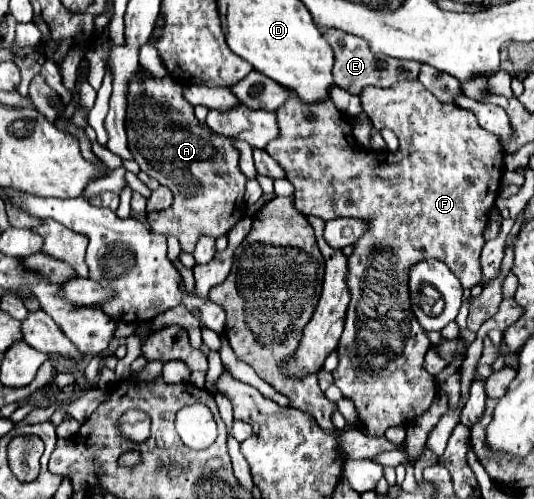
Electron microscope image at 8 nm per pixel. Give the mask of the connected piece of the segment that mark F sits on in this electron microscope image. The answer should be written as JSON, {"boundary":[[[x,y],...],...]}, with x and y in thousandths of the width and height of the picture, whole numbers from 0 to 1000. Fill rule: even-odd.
{"boundary":[[[745,164],[745,172],[734,172],[734,176],[723,176],[723,180],[715,180],[715,176],[682,176],[682,180],[678,180],[678,184],[674,184],[674,200],[678,200],[678,216],[682,216],[682,224],[689,224],[689,232],[693,232],[693,240],[697,240],[697,248],[700,248],[700,257],[727,257],[727,261],[734,261],[734,265],[738,265],[738,269],[742,269],[742,273],[745,273],[745,281],[749,281],[749,301],[745,301],[745,305],[742,305],[742,309],[738,309],[738,313],[734,313],[734,325],[730,325],[730,349],[708,349],[708,337],[712,337],[712,333],[715,333],[715,325],[684,325],[684,309],[689,309],[689,307],[691,307],[691,309],[695,309],[695,307],[697,307],[697,305],[684,305],[684,307],[680,307],[680,317],[678,317],[678,325],[637,325],[637,293],[633,293],[633,265],[607,265],[607,240],[577,240],[577,208],[569,208],[569,204],[566,204],[566,200],[562,200],[562,196],[558,196],[558,192],[554,192],[554,188],[543,188],[543,196],[539,196],[539,204],[536,204],[536,208],[532,208],[532,212],[528,212],[528,216],[521,216],[521,224],[517,224],[517,228],[521,228],[521,248],[524,248],[524,261],[528,261],[528,269],[524,269],[524,273],[521,273],[521,277],[517,277],[517,285],[506,285],[506,289],[502,289],[502,293],[498,293],[498,305],[502,305],[502,309],[506,309],[506,313],[509,313],[509,317],[513,317],[513,321],[517,321],[517,325],[521,325],[521,329],[524,329],[524,333],[528,333],[528,341],[532,341],[532,345],[536,345],[536,357],[539,357],[539,361],[543,361],[543,365],[547,365],[547,369],[551,369],[551,377],[554,377],[554,385],[551,385],[551,401],[554,401],[554,417],[558,417],[558,421],[562,421],[562,425],[569,425],[569,429],[584,429],[584,433],[603,433],[603,437],[633,437],[633,433],[652,433],[652,437],[678,437],[678,441],[685,441],[685,445],[693,445],[693,457],[689,457],[689,465],[685,465],[685,469],[682,469],[682,473],[678,473],[678,477],[674,477],[674,481],[670,481],[670,485],[667,485],[667,489],[663,489],[663,505],[659,505],[659,513],[655,513],[655,517],[652,517],[652,521],[655,521],[655,529],[652,529],[652,533],[655,533],[655,541],[652,541],[652,573],[655,573],[655,589],[659,589],[659,601],[655,601],[655,613],[652,613],[652,625],[648,625],[648,657],[644,657],[644,665],[652,665],[652,661],[667,661],[667,665],[670,665],[670,669],[667,669],[667,681],[670,681],[670,717],[678,717],[678,729],[655,729],[655,701],[663,701],[663,693],[667,693],[667,685],[663,685],[663,689],[655,689],[655,693],[640,693],[640,685],[637,685],[637,693],[633,693],[633,705],[637,705],[637,737],[629,737],[629,741],[625,741],[625,745],[622,745],[622,749],[625,749],[625,770],[629,770],[629,774],[633,774],[633,778],[637,778],[637,786],[640,786],[640,790],[644,790],[644,794],[652,794],[652,798],[655,798],[655,778],[667,778],[667,826],[670,826],[670,842],[674,842],[674,850],[678,850],[678,858],[674,858],[674,862],[678,862],[678,870],[685,870],[685,874],[719,874],[719,866],[723,866],[723,862],[727,862],[727,858],[730,858],[730,854],[753,854],[753,850],[768,850],[768,846],[772,846],[772,842],[775,842],[775,838],[783,838],[783,830],[794,830],[794,826],[798,826],[798,822],[801,822],[801,818],[805,818],[805,810],[809,810],[809,802],[813,802],[813,794],[816,794],[816,786],[820,786],[820,778],[816,778],[816,758],[813,758],[813,754],[805,754],[805,749],[798,749],[798,741],[794,741],[794,733],[790,733],[790,725],[794,725],[794,709],[798,709],[798,705],[801,705],[801,697],[805,697],[805,681],[801,681],[801,673],[798,673],[798,665],[794,665],[794,661],[790,661],[790,653],[787,653],[787,649],[783,649],[783,641],[779,641],[779,637],[775,637],[775,625],[772,625],[772,621],[768,621],[768,601],[764,601],[764,581],[760,581],[760,541],[764,541],[764,537],[768,537],[768,533],[772,533],[772,529],[775,529],[775,525],[783,525],[783,521],[790,521],[790,517],[820,517],[820,521],[828,521],[828,525],[835,525],[835,529],[839,529],[839,533],[843,533],[843,541],[846,541],[846,545],[850,545],[850,549],[854,549],[854,557],[858,557],[858,561],[861,561],[861,565],[865,565],[865,573],[869,573],[869,577],[884,577],[884,573],[891,573],[891,569],[899,569],[899,565],[903,565],[903,537],[899,537],[899,501],[903,501],[903,493],[906,493],[906,485],[910,485],[910,481],[906,481],[906,469],[903,469],[903,465],[906,465],[906,457],[910,457],[910,449],[914,449],[914,433],[918,433],[918,421],[921,421],[921,417],[925,417],[925,405],[929,405],[929,393],[933,393],[933,381],[936,381],[936,357],[940,357],[940,341],[944,341],[944,333],[940,333],[940,313],[944,313],[944,305],[940,305],[940,293],[936,293],[936,285],[933,285],[933,281],[929,281],[929,273],[921,273],[921,269],[918,269],[918,265],[914,265],[914,261],[906,261],[906,257],[903,257],[903,253],[895,253],[895,240],[888,240],[888,224],[880,224],[880,220],[869,220],[869,216],[858,216],[858,212],[850,212],[850,208],[828,208],[828,212],[820,212],[820,204],[813,204],[813,188],[809,188],[809,184],[801,184],[801,180],[798,180],[798,176],[794,176],[794,172],[790,172],[790,168],[787,168],[787,164]],[[730,717],[734,717],[734,729],[727,729],[727,733],[723,733],[723,725],[730,725]],[[685,733],[723,733],[723,737],[715,737],[715,741],[708,741],[708,737],[685,737]]]}

